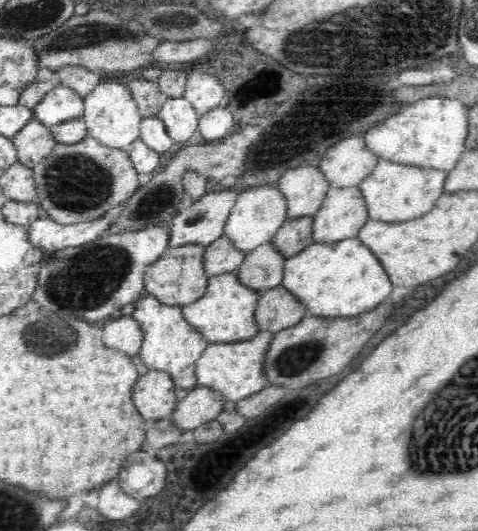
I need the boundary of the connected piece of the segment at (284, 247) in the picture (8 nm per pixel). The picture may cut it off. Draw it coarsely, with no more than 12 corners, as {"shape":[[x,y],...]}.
{"shape":[[314,214],[287,219],[271,244],[287,258],[314,243]]}

